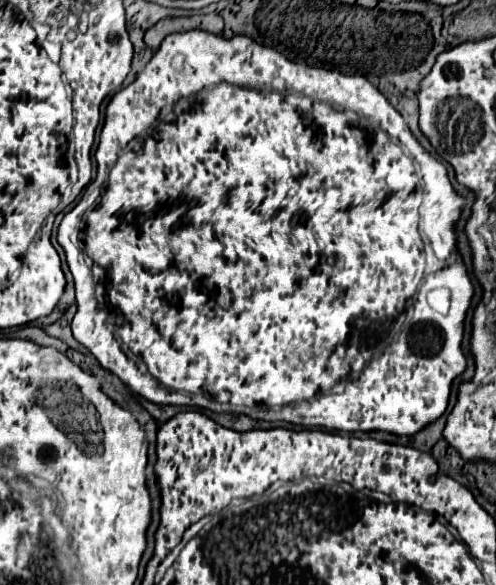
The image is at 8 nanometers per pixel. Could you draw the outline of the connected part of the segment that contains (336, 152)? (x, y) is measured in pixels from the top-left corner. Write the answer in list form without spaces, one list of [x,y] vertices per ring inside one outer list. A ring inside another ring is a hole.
[[[185,30],[161,42],[135,82],[111,98],[104,120],[95,152],[97,176],[87,186],[81,202],[63,216],[57,242],[65,250],[65,260],[75,280],[77,312],[71,320],[73,336],[105,370],[119,376],[135,394],[153,404],[197,406],[211,412],[247,414],[253,420],[289,422],[329,432],[381,430],[395,436],[413,436],[443,416],[449,404],[451,384],[467,368],[461,342],[465,314],[475,292],[455,238],[455,224],[461,216],[465,198],[455,192],[445,166],[415,139],[401,114],[365,76],[289,62],[289,58],[277,54],[277,50],[261,46],[245,34],[223,38],[207,30]],[[423,234],[437,258],[447,262],[447,266],[431,274],[417,294],[425,272]],[[91,266],[103,270],[101,284],[105,286],[105,304],[97,304],[95,300]]]

